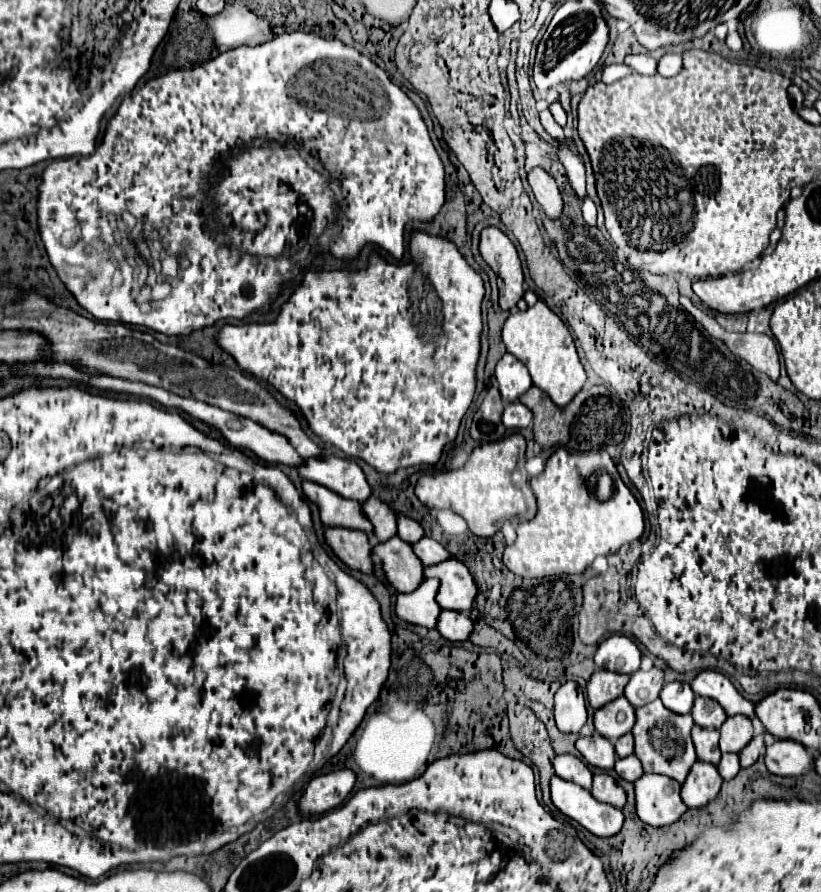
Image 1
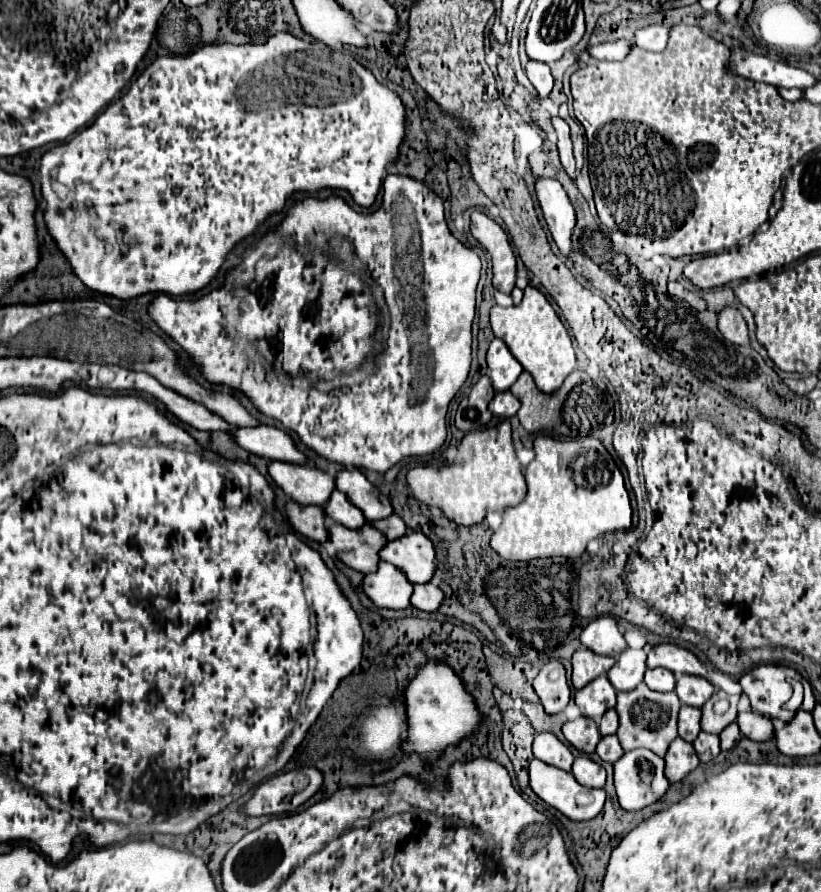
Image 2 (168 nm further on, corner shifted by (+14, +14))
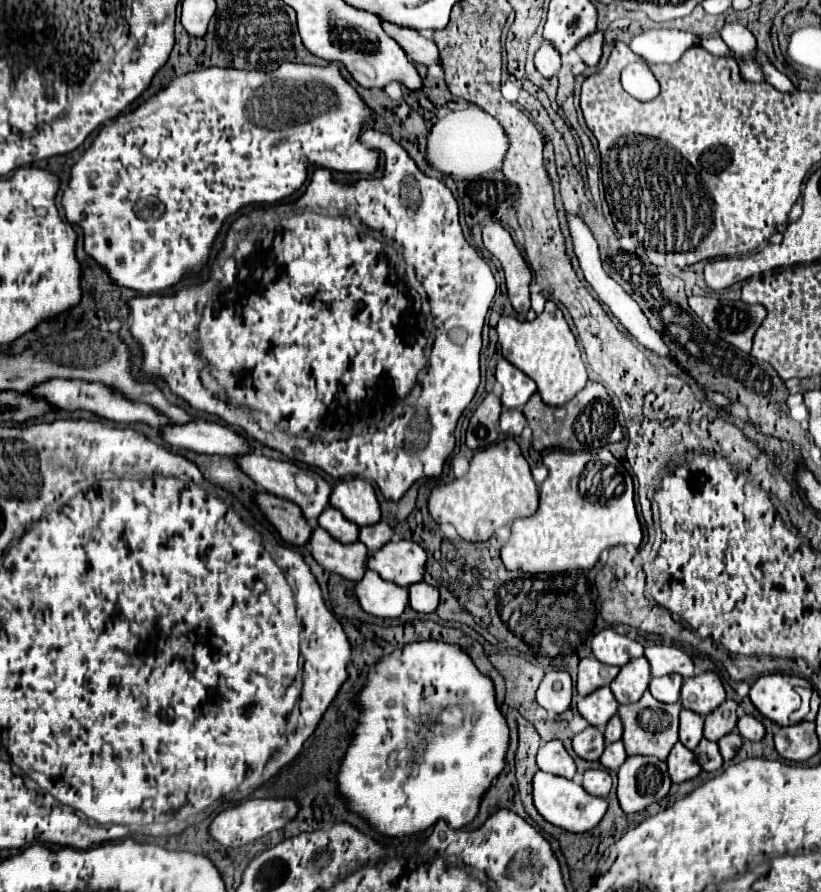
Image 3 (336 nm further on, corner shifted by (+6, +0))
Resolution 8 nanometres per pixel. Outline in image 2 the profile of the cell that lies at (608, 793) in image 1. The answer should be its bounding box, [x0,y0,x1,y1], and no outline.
[572,756,606,788]

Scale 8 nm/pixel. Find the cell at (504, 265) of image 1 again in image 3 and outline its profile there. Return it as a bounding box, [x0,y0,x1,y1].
[484,222,532,314]

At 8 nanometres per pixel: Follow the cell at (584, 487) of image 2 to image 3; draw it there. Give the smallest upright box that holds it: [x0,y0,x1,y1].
[500,450,642,574]

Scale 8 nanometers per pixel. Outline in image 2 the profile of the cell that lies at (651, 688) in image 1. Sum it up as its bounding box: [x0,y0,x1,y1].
[608,648,646,690]

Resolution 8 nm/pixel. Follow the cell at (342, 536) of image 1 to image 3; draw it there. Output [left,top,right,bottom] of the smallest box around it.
[254,492,312,546]

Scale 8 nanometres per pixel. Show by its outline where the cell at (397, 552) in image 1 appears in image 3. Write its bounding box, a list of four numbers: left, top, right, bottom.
[308,526,368,580]

